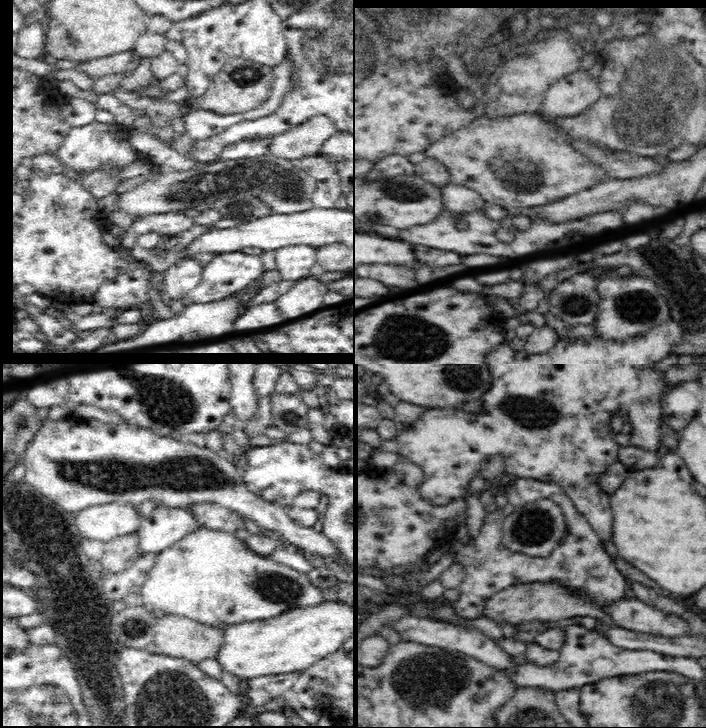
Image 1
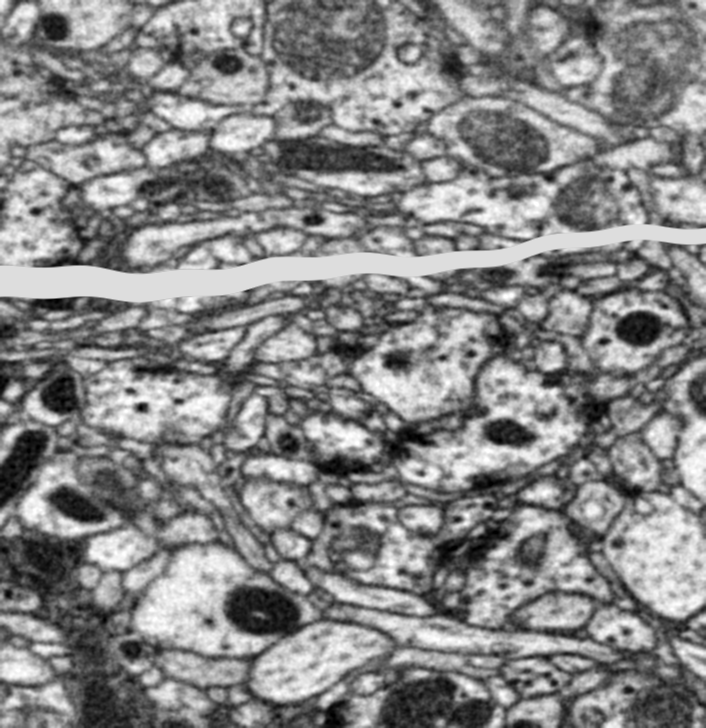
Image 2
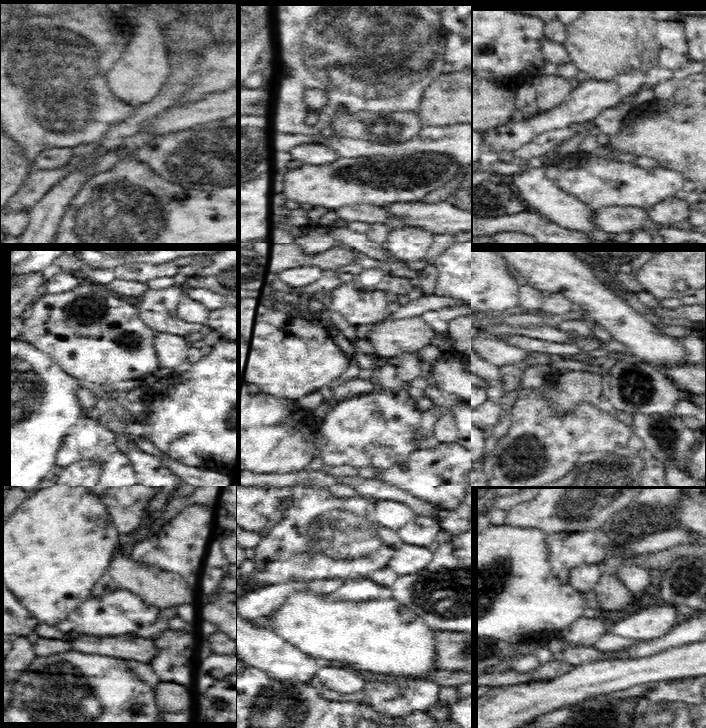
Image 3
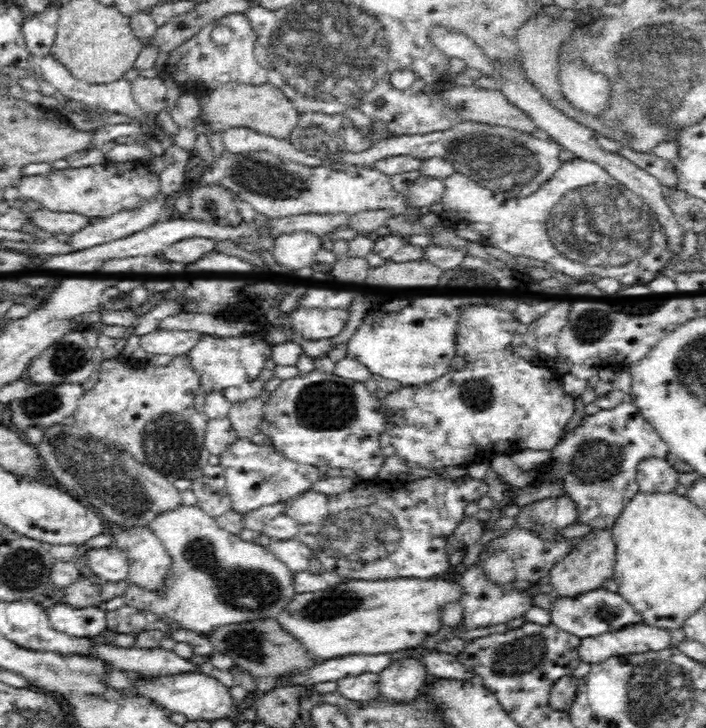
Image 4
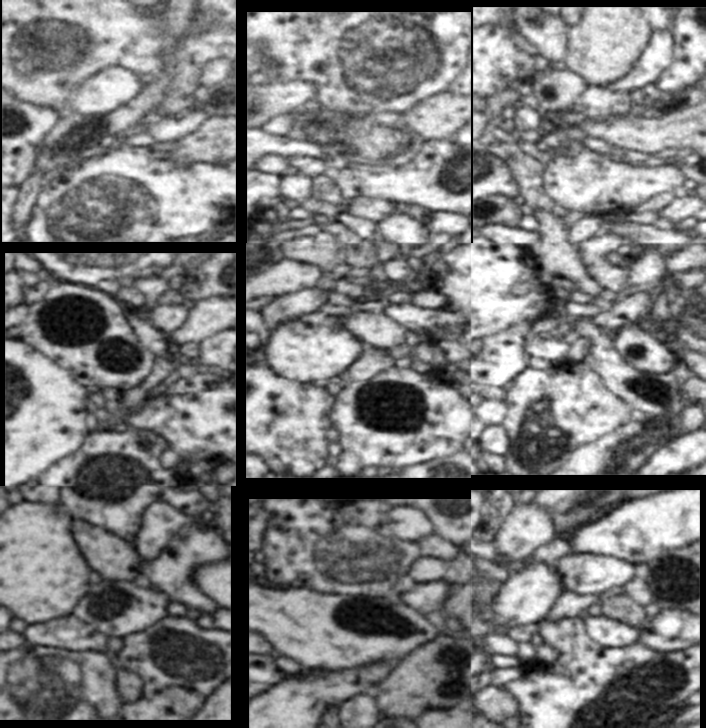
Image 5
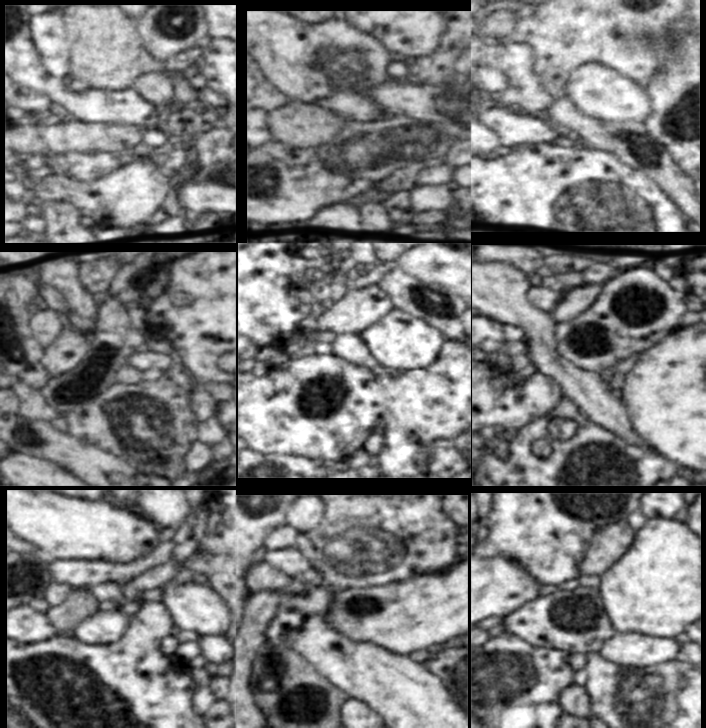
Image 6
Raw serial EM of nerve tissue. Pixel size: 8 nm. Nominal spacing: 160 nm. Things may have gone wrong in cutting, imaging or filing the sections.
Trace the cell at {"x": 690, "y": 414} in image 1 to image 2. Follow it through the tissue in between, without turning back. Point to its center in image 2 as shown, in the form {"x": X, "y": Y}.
{"x": 660, "y": 434}

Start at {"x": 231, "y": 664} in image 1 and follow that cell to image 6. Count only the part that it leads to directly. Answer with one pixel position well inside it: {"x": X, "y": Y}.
{"x": 410, "y": 615}

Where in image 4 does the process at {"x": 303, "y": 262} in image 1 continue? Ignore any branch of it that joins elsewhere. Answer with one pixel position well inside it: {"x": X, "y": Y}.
{"x": 295, "y": 250}

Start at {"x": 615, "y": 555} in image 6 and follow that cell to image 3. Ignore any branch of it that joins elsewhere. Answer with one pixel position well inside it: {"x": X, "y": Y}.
{"x": 162, "y": 589}

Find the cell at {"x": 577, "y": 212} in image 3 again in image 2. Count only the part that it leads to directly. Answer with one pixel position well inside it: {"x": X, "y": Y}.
{"x": 168, "y": 148}

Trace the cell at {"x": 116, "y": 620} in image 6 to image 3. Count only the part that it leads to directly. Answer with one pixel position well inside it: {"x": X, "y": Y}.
{"x": 645, "y": 625}

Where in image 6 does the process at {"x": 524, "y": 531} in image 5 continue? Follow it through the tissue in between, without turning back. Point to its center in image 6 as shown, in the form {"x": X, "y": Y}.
{"x": 162, "y": 497}

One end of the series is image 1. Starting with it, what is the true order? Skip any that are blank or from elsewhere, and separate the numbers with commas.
1, 2, 3, 4, 5, 6

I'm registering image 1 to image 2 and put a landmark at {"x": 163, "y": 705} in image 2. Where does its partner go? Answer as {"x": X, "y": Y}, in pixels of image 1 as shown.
{"x": 163, "y": 679}

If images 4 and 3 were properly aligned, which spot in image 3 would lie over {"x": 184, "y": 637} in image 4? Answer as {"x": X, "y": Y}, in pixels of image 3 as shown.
{"x": 523, "y": 645}

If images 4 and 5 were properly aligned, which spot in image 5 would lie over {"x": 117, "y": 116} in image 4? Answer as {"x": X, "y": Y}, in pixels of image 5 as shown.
{"x": 590, "y": 111}

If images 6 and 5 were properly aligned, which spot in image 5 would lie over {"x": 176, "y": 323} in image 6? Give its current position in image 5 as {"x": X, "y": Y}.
{"x": 528, "y": 314}

